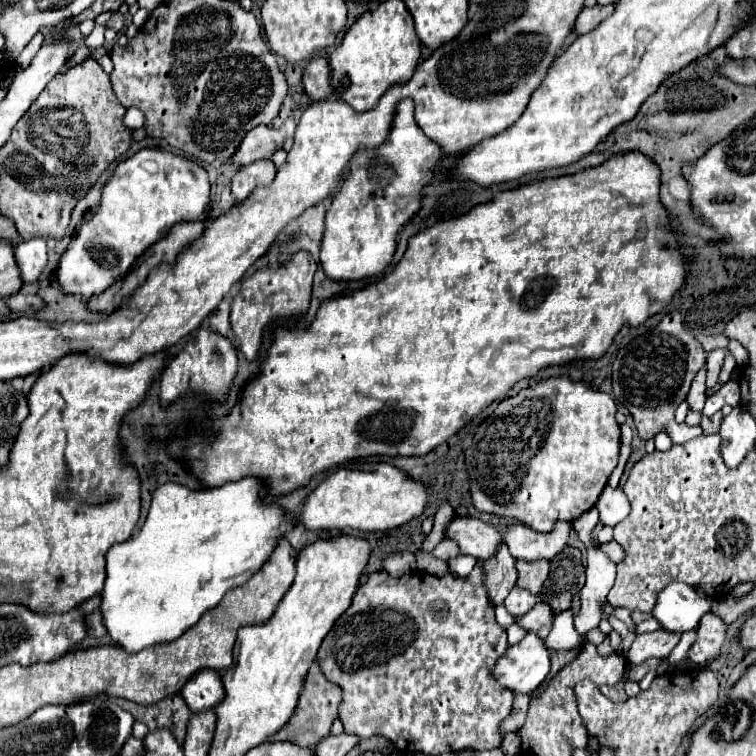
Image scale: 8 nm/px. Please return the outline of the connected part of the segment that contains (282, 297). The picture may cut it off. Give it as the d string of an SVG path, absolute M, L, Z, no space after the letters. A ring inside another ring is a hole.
M297 251L289 261L281 263L277 269L261 267L241 281L241 289L231 303L231 327L239 341L239 349L245 353L247 361L253 361L261 347L261 333L267 323L277 317L303 315L311 301L311 281L317 269L315 259L307 251Z

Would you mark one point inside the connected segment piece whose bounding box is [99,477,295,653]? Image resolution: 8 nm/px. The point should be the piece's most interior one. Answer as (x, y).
(195, 545)

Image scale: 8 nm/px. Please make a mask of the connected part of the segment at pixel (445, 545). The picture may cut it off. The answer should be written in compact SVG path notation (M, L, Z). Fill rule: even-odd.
M443 539L443 541L433 549L433 555L439 557L439 559L449 561L449 559L453 559L453 557L459 555L459 545L455 545L455 541L451 541L451 539Z

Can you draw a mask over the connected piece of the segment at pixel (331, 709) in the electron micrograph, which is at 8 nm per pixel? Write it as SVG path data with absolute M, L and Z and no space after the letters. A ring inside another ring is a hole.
M313 663L307 675L307 683L305 689L299 697L299 705L295 707L295 713L291 717L291 721L285 725L285 729L281 733L277 733L275 737L271 737L271 741L303 741L303 735L309 735L309 743L307 745L315 745L319 743L323 737L329 735L331 723L337 719L337 709L341 703L341 689L327 681L327 677L323 675L323 671L319 669L319 663ZM295 735L295 739L293 739Z

